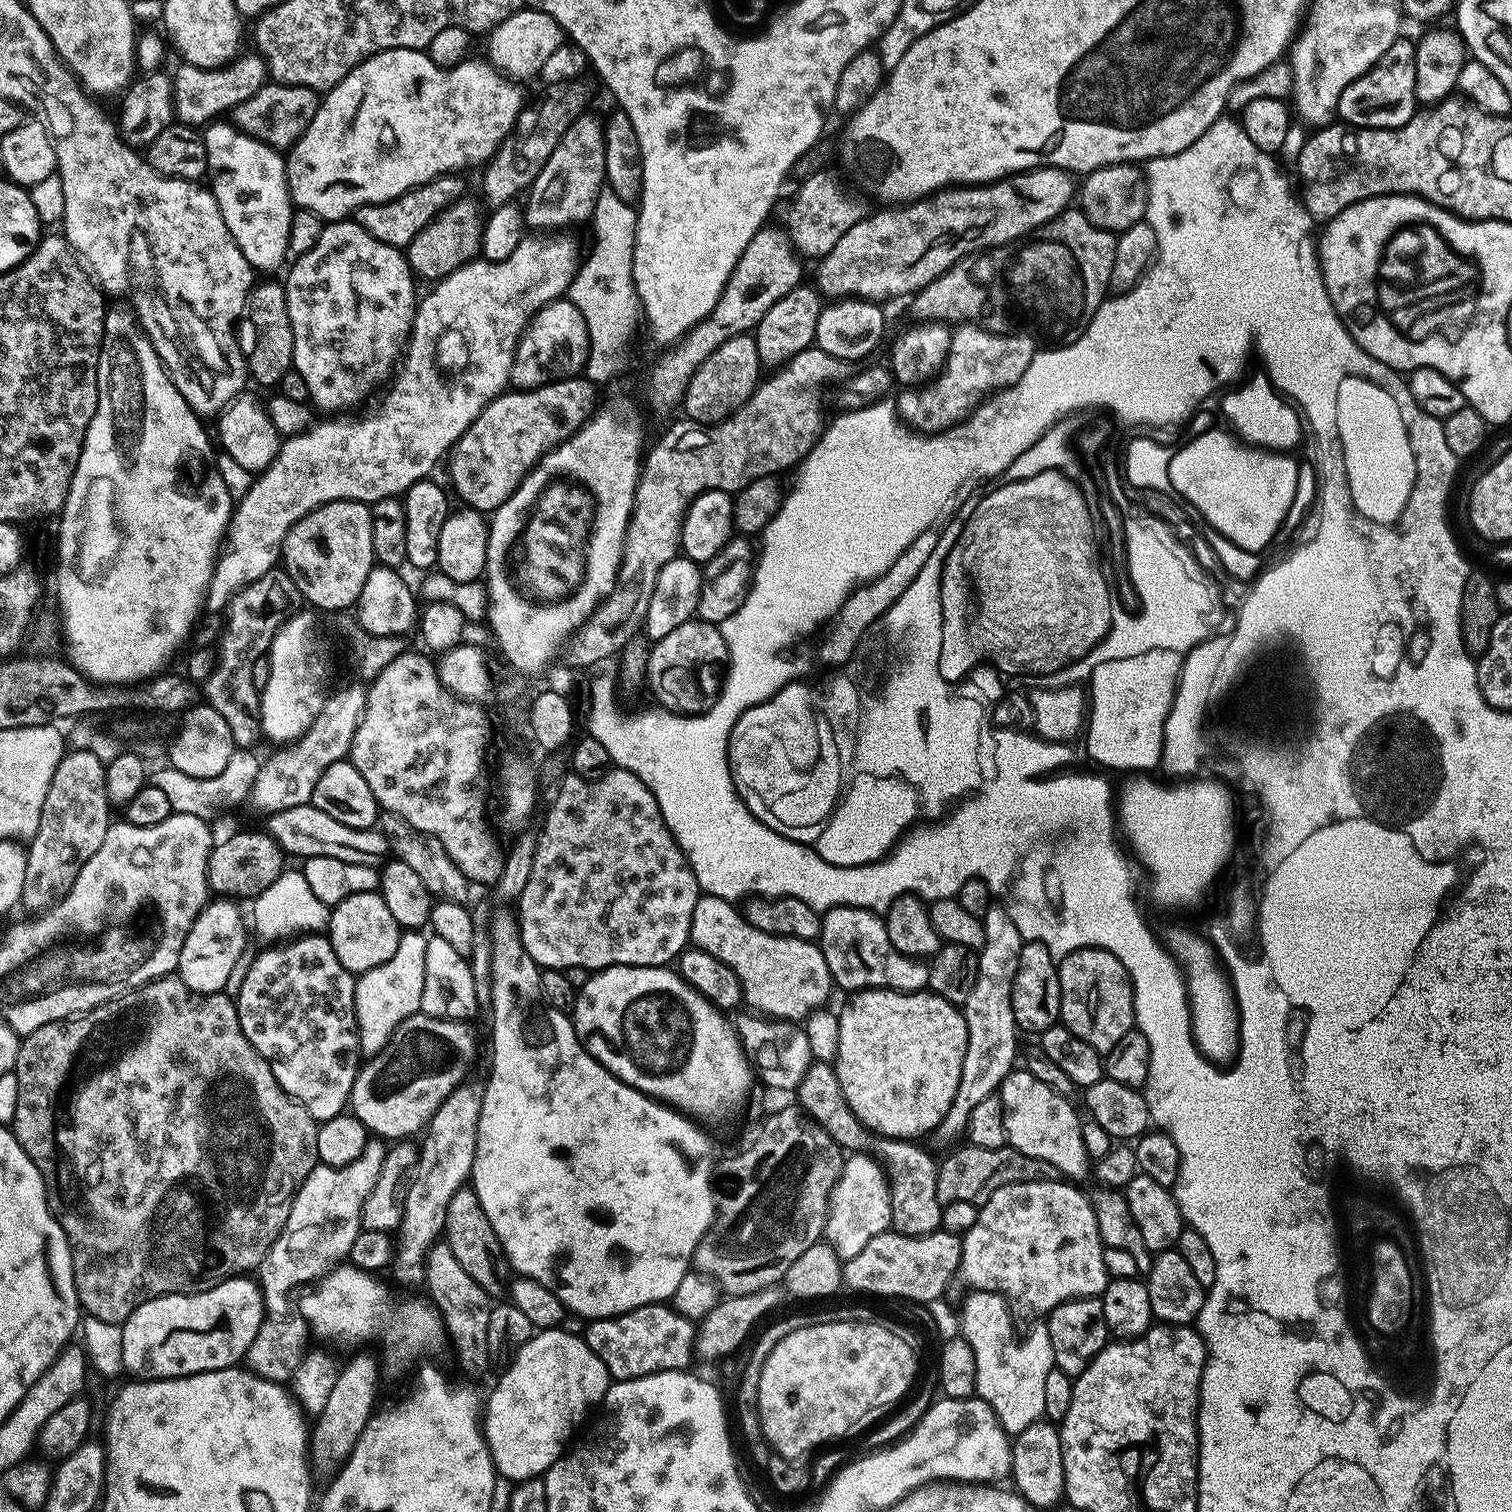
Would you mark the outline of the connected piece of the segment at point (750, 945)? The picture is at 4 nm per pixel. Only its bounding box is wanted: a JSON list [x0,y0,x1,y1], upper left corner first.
[688,895,834,1022]

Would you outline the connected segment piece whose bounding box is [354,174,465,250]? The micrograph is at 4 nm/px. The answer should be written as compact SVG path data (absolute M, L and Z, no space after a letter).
M455 175L437 176L436 179L420 185L419 188L413 188L411 192L402 194L393 200L387 200L381 204L367 204L357 208L354 213L356 223L378 242L386 242L390 246L404 250L407 249L408 243L419 234L433 220L437 214L443 210L447 204L452 204L465 195L464 184Z

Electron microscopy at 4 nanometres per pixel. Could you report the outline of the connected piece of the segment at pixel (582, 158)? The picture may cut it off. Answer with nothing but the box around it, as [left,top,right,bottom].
[524,114,606,230]

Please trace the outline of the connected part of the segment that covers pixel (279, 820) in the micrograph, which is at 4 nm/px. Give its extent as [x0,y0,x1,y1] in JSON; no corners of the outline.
[266,802,389,866]

